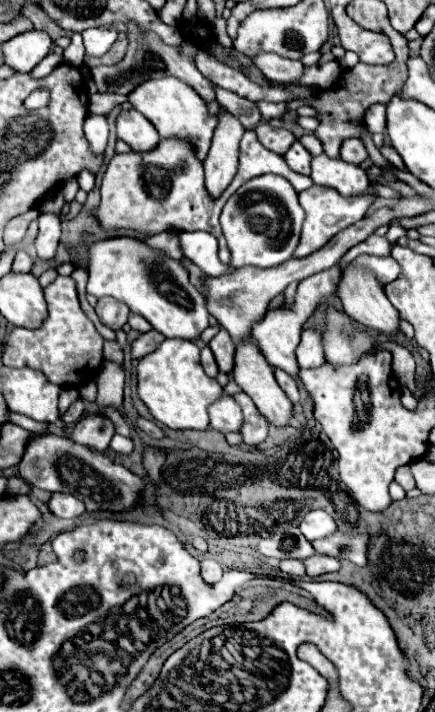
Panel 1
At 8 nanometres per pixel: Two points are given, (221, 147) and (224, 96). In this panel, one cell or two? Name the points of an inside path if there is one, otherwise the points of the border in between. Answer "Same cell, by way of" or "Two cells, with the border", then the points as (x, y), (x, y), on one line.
Two cells, with the border (220, 107), (225, 108), (232, 116), (235, 116), (246, 130)

